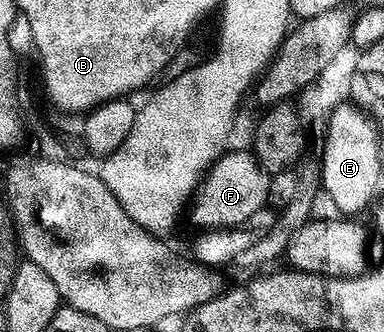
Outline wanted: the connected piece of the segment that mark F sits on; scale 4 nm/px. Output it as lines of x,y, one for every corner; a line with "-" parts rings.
248,149
245,150
237,150
232,154
232,152
226,152
221,155
220,158
217,159
216,162
213,163
212,166
209,167
206,175
201,180
200,186
197,187
195,191
195,197
191,202
191,210
193,206
193,218
198,222
198,227
201,228
235,228
240,224
248,223
249,218
251,216
255,216
255,212
259,212
260,210
266,209
267,203
269,202
269,179
270,175
266,174
264,170
261,169
260,162
257,161
256,157

